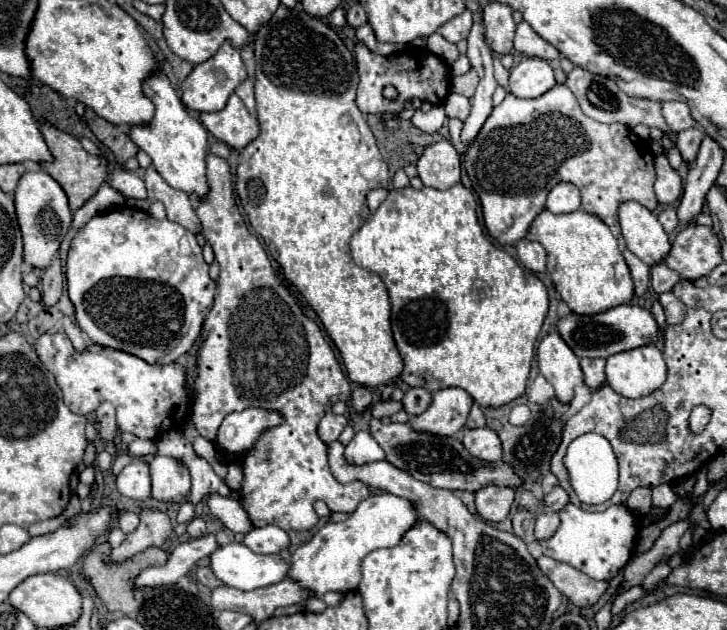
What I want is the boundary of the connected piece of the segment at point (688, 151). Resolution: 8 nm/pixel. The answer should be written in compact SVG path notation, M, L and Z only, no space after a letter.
M692 127L692 129L686 129L686 131L680 131L680 133L678 133L676 147L680 149L682 159L684 159L686 163L692 163L692 161L696 159L702 139L704 139L704 133L702 133L698 127Z

